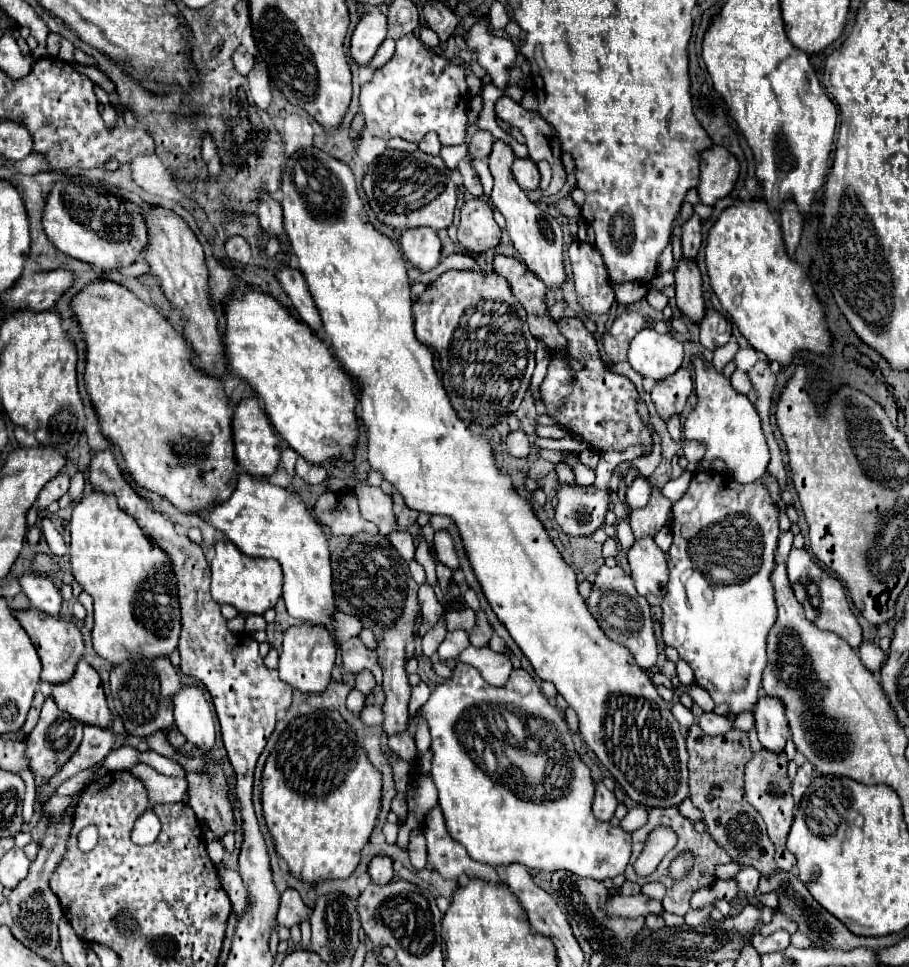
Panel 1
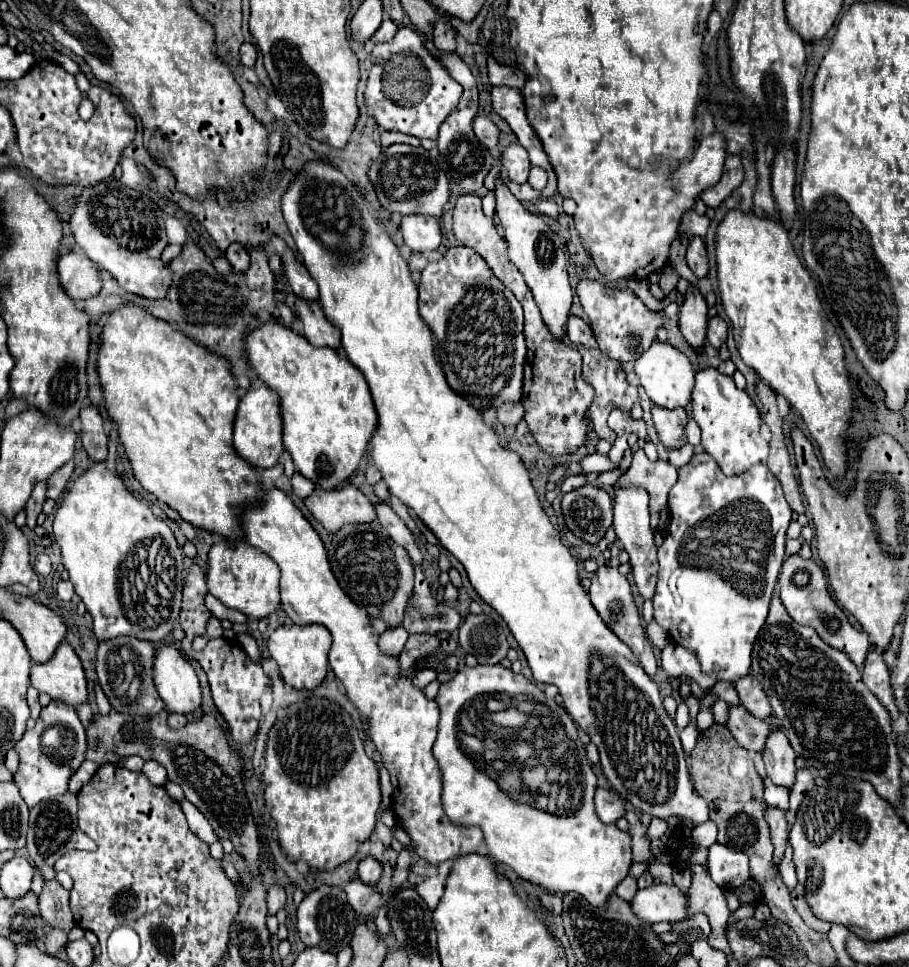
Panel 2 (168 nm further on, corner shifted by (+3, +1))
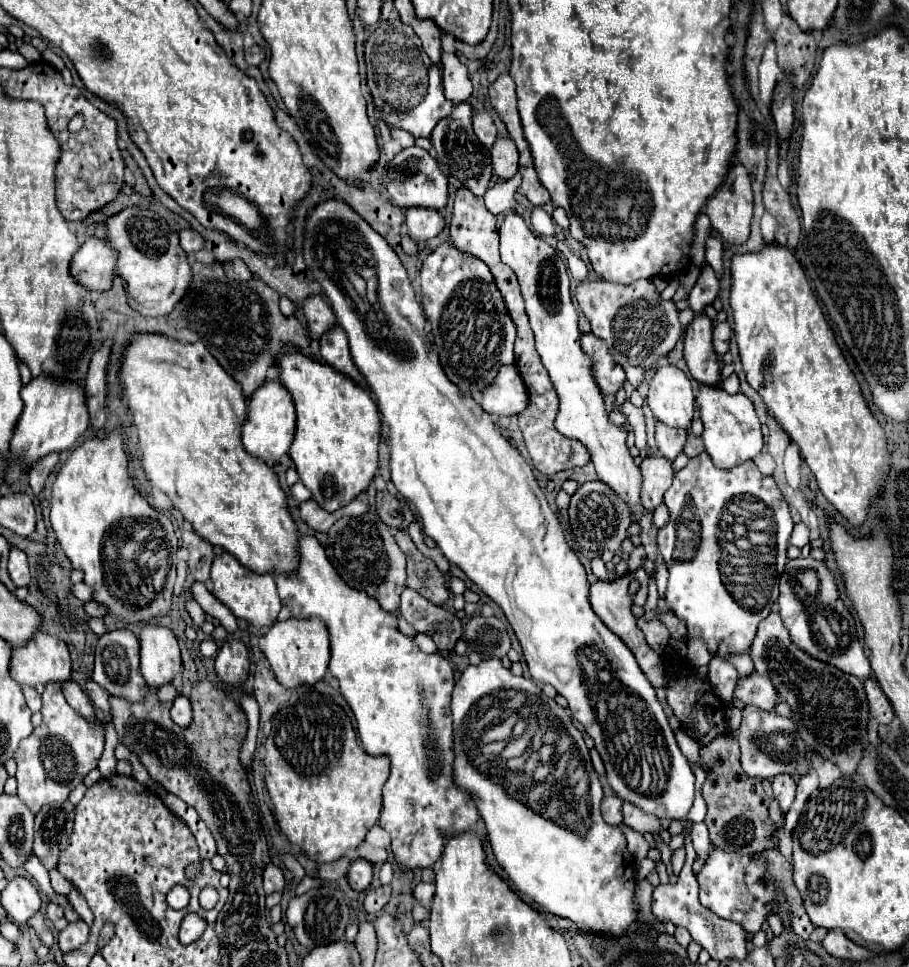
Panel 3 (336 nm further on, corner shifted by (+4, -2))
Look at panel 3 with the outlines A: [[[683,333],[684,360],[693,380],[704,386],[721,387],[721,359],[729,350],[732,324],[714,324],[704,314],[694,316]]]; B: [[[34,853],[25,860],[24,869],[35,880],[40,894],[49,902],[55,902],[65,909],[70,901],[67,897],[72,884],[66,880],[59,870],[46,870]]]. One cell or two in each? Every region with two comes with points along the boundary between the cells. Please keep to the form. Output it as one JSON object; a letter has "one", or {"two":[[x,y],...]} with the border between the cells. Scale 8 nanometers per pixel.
{"A":{"two":[[714,324],[711,332],[711,343],[714,352],[720,360]]},"B":{"two":[[48,871],[51,887],[57,893],[66,895]]}}

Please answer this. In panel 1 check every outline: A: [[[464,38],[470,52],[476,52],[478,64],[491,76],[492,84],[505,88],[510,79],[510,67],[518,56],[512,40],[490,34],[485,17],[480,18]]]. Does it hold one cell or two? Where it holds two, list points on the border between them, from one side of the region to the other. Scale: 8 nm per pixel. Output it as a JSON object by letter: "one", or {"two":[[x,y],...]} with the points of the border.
{"A":"one"}

